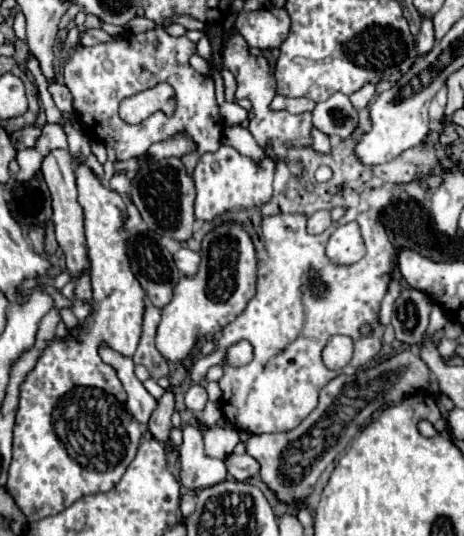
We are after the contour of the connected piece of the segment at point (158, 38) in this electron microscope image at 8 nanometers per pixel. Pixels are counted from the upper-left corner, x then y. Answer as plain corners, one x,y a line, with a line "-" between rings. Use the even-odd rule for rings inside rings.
174,16
154,30
142,34
124,34
122,38
112,40
110,44
96,46
80,46
72,50
64,64
64,84
70,88
74,96
74,110
80,120
82,132
96,142
112,146
116,152
116,160
128,160
144,154
154,142
162,142
178,132
186,132
188,138
196,144
196,148
184,154
180,160
186,166
186,172
192,174
198,158
206,152
216,152
220,148
220,138
224,132
220,108
214,96
214,82
200,72
196,72
188,60
196,54
196,44
186,36
174,38
166,34
166,26
172,22
180,22
188,28
202,28
204,24
190,16
-
160,82
168,82
176,92
176,110
178,116
164,116
162,112
152,114
142,124
130,126
122,122
118,116
118,106
124,98
134,96
136,92
148,90

